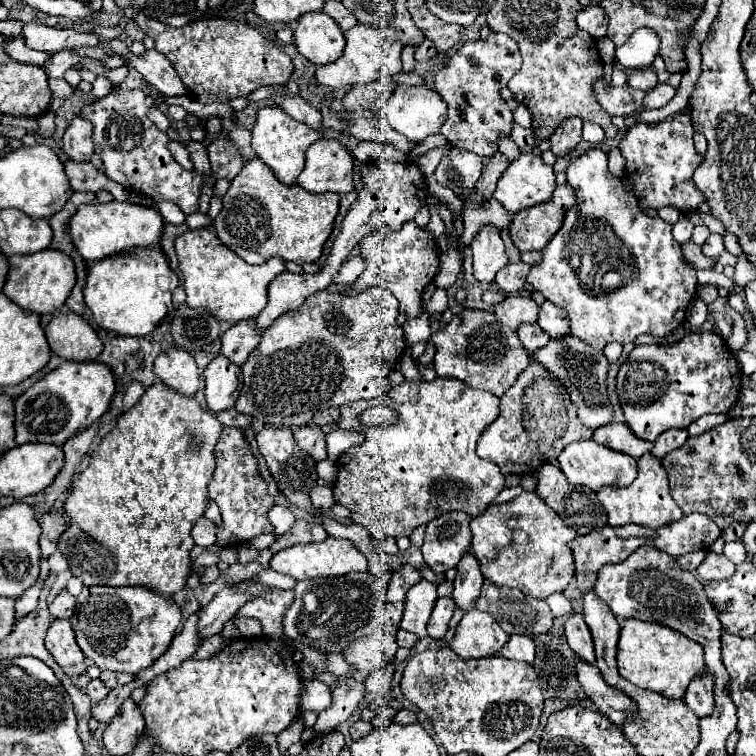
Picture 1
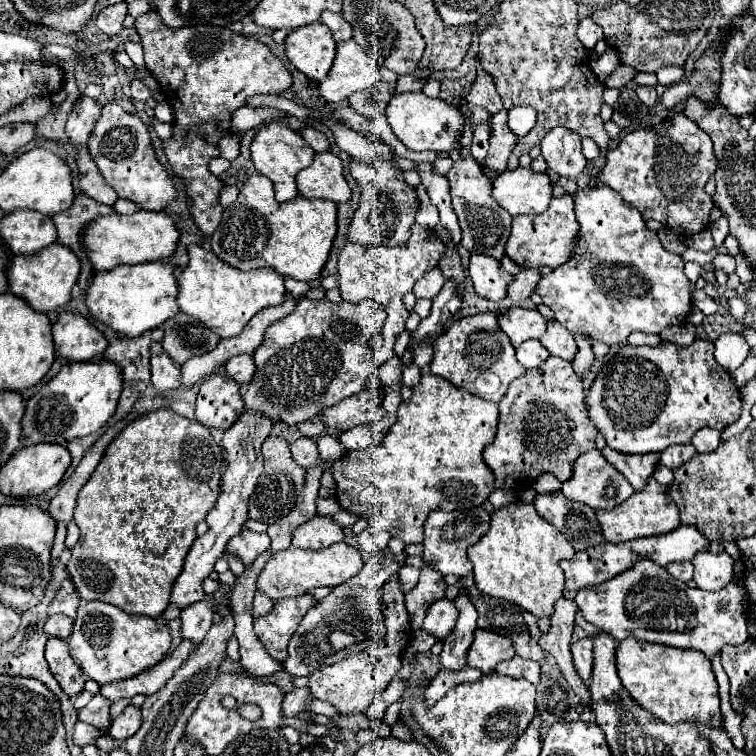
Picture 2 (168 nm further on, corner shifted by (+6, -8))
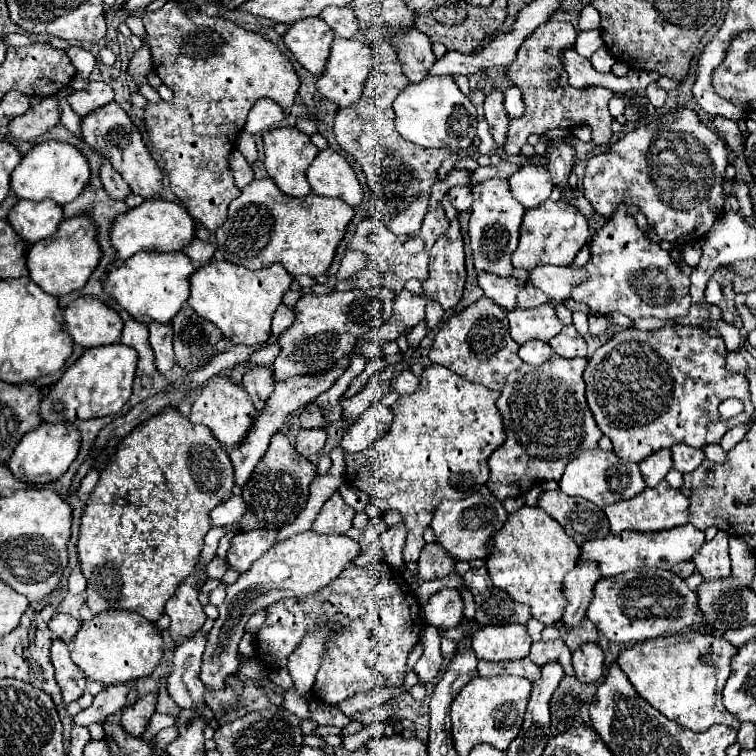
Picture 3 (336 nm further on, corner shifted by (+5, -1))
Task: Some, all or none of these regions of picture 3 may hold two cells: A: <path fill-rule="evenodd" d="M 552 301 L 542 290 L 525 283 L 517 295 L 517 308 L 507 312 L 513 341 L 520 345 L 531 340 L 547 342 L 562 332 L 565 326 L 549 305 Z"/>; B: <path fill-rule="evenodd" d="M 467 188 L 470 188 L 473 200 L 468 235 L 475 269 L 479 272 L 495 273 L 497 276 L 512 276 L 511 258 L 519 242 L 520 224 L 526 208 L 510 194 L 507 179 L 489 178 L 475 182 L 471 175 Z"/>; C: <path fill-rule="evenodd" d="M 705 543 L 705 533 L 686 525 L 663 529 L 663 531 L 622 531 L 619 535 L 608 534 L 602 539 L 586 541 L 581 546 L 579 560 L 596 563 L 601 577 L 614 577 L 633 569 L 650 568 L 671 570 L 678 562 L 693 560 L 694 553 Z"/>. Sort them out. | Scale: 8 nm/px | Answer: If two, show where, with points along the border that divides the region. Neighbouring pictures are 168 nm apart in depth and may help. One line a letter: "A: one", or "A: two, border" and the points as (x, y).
A: two, border (548, 304), (532, 307), (517, 308)
B: one
C: one

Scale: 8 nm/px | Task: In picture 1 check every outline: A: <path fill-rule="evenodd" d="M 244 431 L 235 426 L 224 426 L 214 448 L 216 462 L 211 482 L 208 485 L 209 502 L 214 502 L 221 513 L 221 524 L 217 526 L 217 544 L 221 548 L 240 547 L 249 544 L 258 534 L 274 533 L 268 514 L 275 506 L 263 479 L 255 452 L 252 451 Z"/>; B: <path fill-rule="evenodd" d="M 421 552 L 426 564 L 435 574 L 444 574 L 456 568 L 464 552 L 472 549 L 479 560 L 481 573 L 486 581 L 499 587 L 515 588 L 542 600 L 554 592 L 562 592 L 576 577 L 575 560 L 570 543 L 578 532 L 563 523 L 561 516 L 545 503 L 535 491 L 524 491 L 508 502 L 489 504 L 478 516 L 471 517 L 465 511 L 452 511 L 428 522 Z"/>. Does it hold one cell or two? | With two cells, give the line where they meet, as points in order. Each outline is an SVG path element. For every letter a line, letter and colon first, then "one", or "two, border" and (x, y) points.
A: one
B: two, border (472, 517), (468, 523), (471, 532), (470, 548)

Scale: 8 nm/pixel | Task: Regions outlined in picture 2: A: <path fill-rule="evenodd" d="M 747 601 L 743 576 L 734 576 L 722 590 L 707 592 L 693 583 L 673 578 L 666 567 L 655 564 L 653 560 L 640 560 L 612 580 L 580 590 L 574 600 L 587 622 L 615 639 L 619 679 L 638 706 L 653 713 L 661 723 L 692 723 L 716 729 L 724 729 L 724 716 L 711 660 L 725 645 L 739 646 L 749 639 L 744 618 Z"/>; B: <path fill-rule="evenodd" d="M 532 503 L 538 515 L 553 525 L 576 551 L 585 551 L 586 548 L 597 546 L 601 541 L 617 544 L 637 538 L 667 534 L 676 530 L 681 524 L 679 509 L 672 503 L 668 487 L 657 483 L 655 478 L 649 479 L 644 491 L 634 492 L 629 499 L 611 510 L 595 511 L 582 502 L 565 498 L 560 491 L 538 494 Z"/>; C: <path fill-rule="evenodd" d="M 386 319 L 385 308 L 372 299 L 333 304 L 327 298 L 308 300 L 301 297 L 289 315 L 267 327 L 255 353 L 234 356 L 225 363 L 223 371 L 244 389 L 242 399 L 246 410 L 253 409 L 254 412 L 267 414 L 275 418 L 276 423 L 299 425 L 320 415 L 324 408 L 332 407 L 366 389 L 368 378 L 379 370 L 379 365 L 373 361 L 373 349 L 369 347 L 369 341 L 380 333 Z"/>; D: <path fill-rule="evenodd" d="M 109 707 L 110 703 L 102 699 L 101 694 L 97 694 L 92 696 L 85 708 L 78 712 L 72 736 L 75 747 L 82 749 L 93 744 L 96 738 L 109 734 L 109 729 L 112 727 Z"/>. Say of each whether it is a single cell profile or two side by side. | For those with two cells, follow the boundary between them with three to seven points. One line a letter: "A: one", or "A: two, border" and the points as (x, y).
A: two, border (617, 644), (622, 639), (633, 638), (642, 642), (697, 649), (711, 659)
B: two, border (596, 511), (596, 520), (604, 540)
C: two, border (252, 355), (255, 370), (252, 378), (244, 388)
D: two, border (78, 719), (88, 723), (102, 734)

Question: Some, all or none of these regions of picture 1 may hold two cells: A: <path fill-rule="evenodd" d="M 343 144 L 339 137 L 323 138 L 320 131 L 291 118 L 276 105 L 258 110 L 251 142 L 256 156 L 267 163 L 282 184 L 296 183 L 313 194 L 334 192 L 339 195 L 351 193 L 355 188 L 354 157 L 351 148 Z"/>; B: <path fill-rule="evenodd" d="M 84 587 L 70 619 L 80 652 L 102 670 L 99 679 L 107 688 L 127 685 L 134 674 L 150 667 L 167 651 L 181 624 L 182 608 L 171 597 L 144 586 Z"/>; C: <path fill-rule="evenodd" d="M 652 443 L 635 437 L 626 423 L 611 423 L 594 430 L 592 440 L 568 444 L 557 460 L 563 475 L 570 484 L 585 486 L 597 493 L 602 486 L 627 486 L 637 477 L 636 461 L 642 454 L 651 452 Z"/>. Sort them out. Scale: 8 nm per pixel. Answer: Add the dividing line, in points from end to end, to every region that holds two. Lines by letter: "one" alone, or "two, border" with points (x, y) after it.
A: two, border (322, 137), (317, 139), (306, 150), (303, 167), (296, 177), (296, 182)
B: two, border (102, 671), (109, 669), (133, 675)
C: two, border (592, 438), (596, 443), (601, 443), (619, 451), (625, 451), (636, 460)

